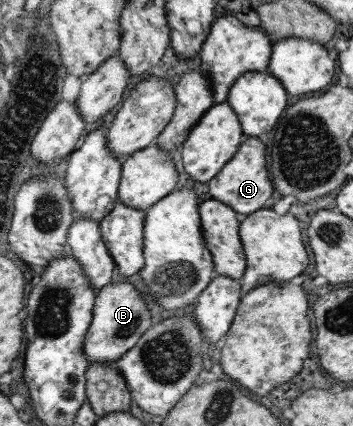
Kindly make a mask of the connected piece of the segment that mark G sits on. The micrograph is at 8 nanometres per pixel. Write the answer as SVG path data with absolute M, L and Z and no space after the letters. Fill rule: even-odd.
M244 137L235 154L210 181L205 183L210 198L226 204L240 217L264 208L264 204L272 197L271 192L274 188L265 169L263 154L265 154L265 146L257 137Z

